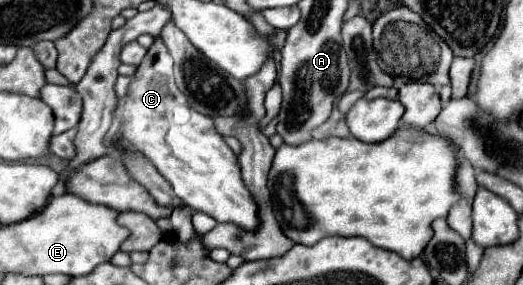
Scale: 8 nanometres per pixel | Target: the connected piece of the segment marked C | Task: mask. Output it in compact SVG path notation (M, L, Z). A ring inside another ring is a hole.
M162 38L154 40L132 78L136 82L130 82L128 96L120 98L114 110L120 136L156 166L186 206L218 222L234 222L244 230L256 230L258 208L240 178L238 158L216 132L212 118L192 110L174 84L172 58Z

